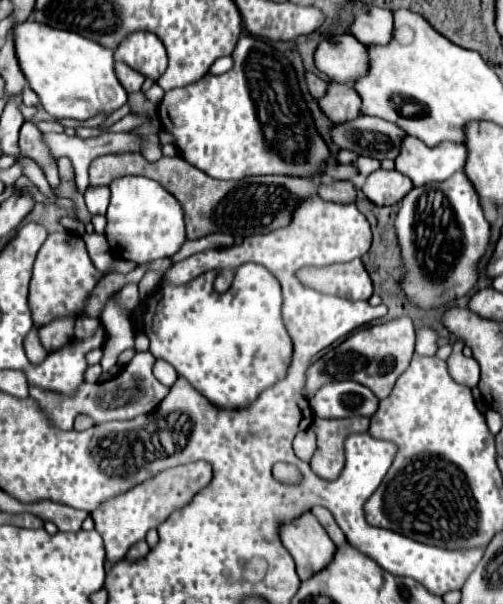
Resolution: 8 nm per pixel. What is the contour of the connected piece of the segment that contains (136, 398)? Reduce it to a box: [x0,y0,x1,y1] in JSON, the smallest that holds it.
[29,352,169,430]

